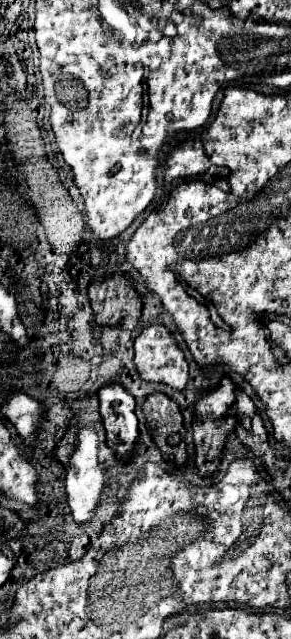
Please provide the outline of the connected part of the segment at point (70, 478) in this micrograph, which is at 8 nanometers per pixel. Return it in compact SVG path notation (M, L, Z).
M81 427L79 431L79 443L71 455L69 461L69 471L65 477L65 487L67 487L67 503L71 507L73 519L77 525L85 525L95 517L95 511L99 507L101 501L101 493L103 493L103 469L97 461L97 433L91 427Z

